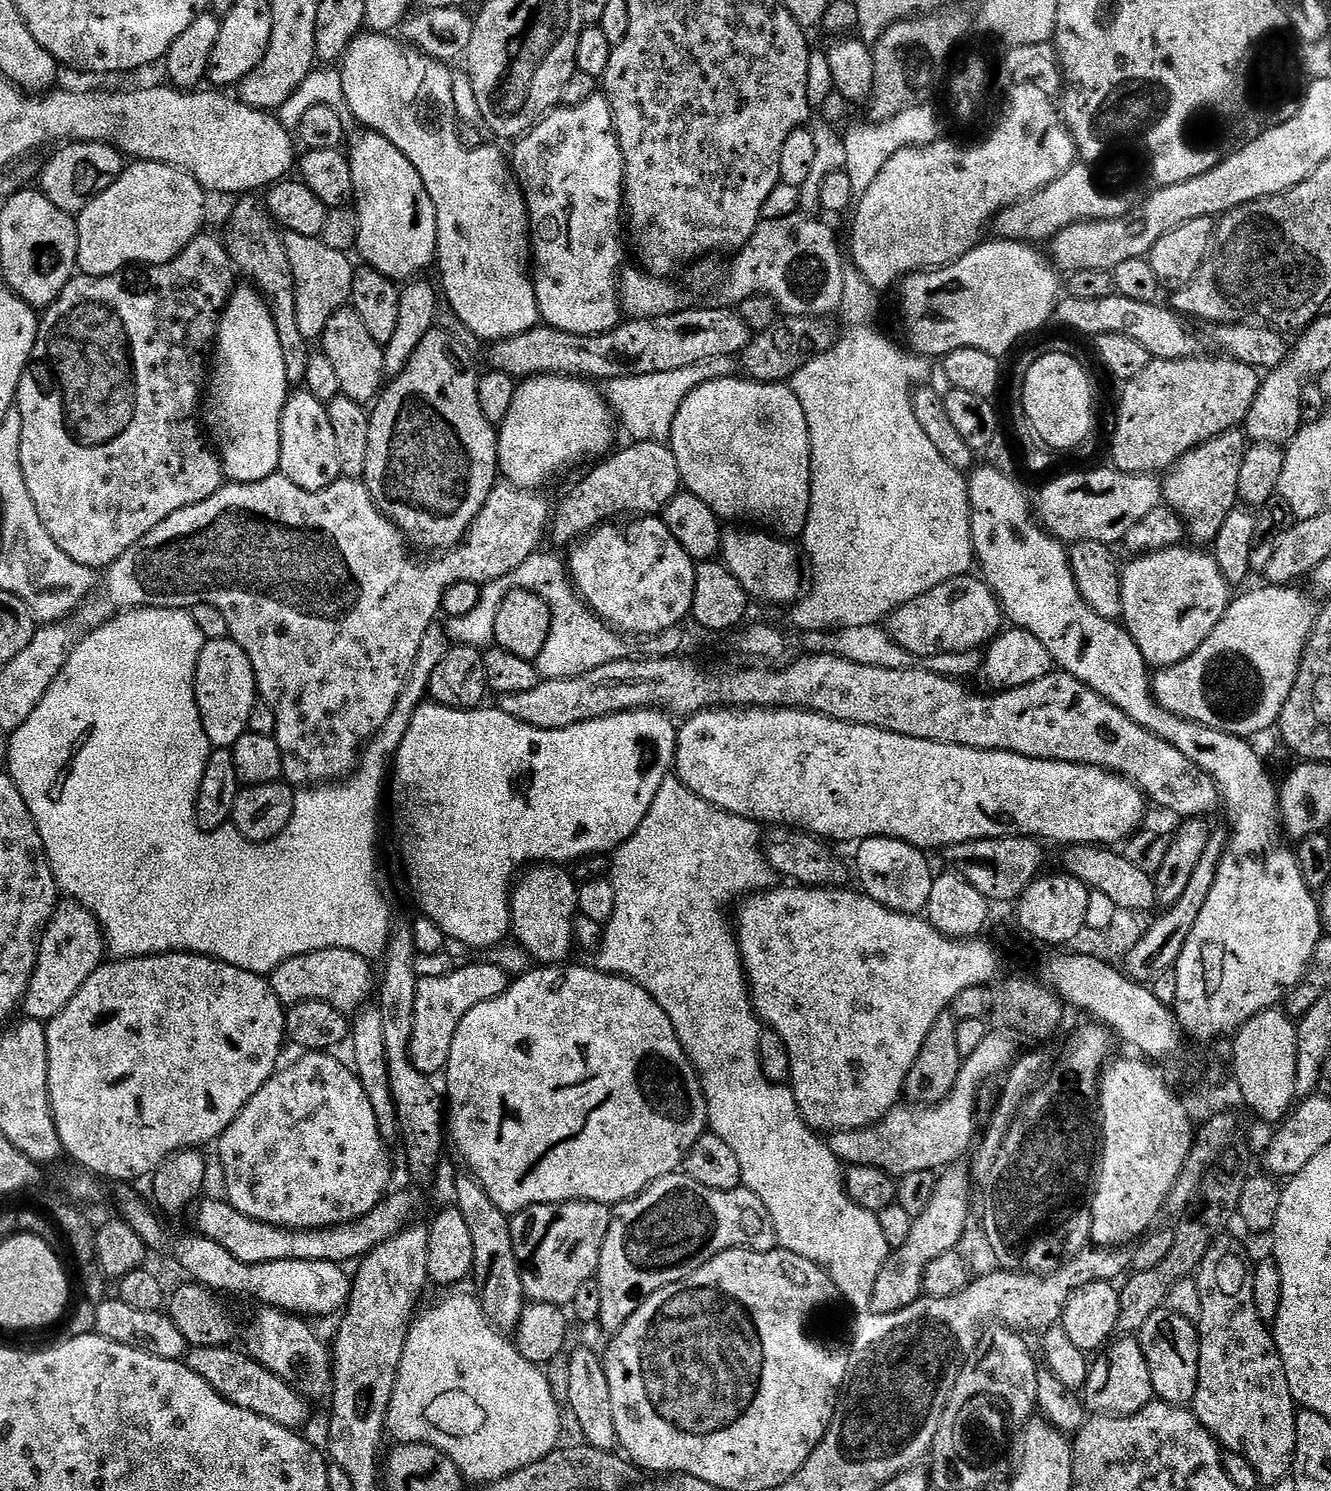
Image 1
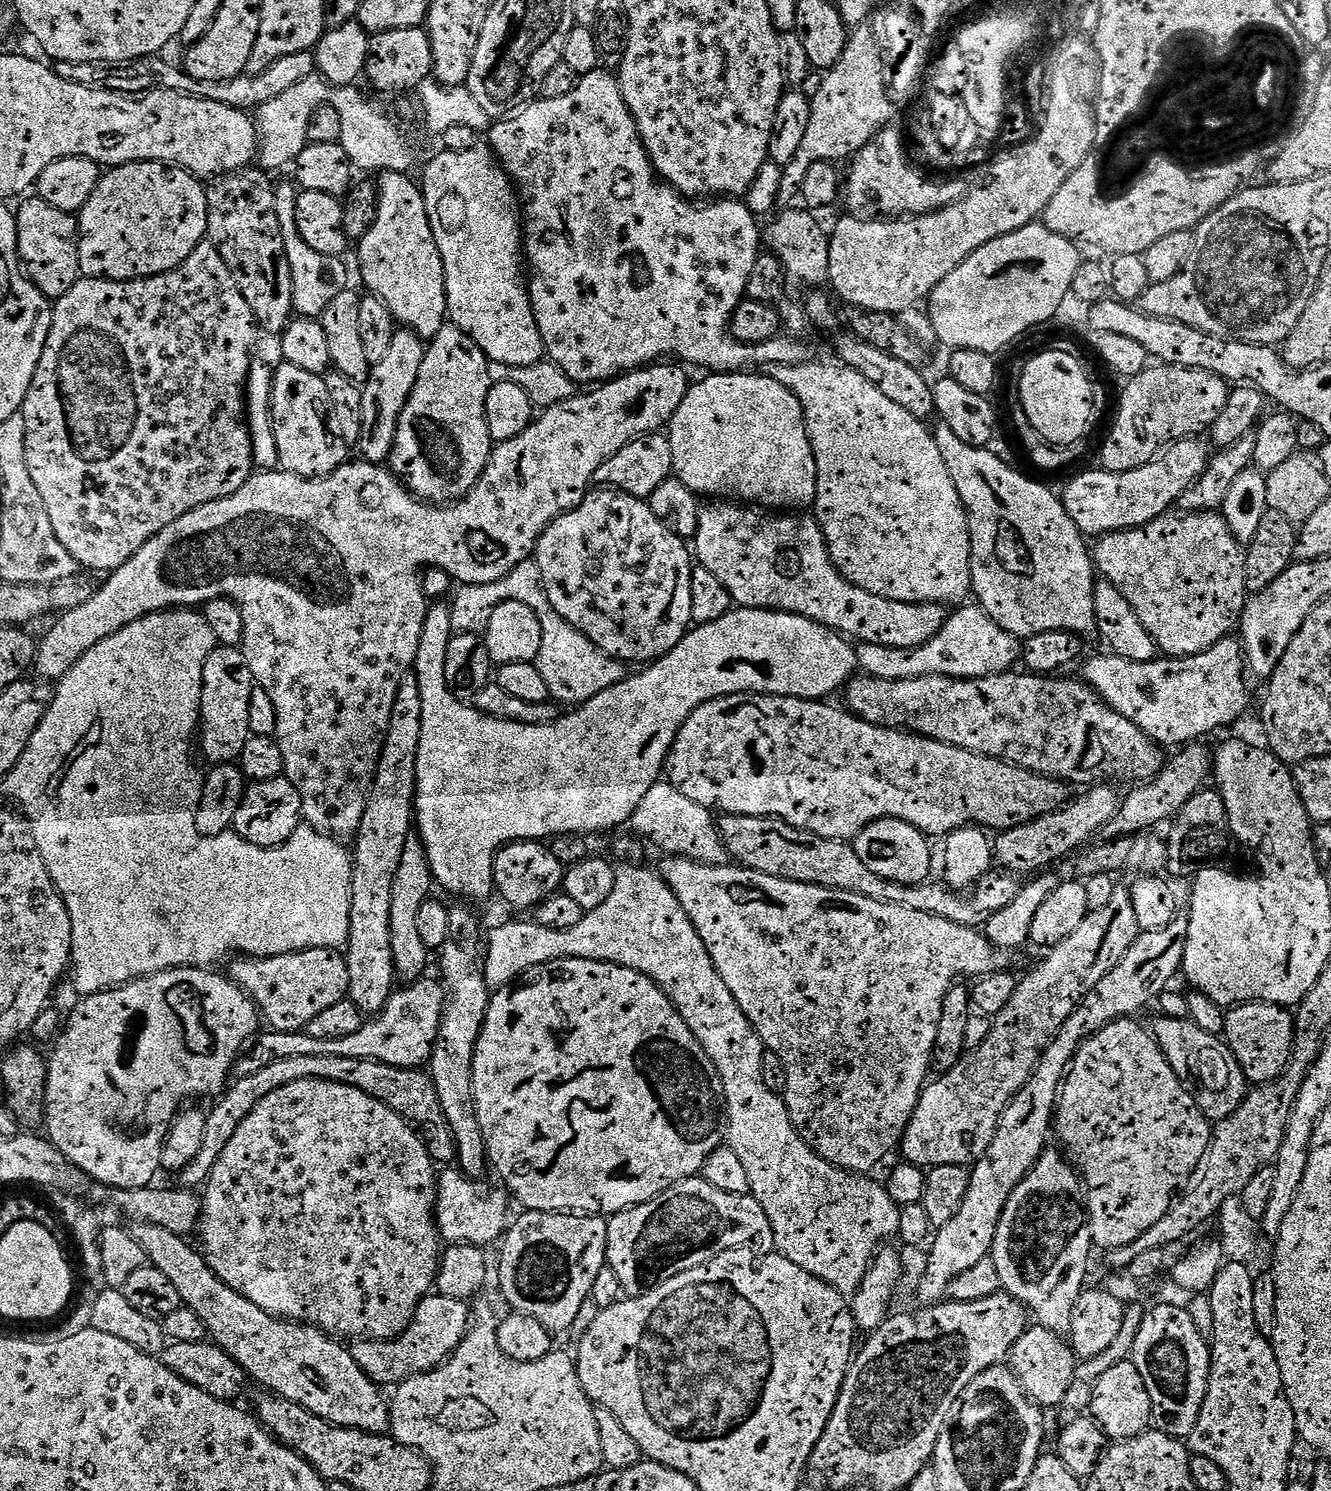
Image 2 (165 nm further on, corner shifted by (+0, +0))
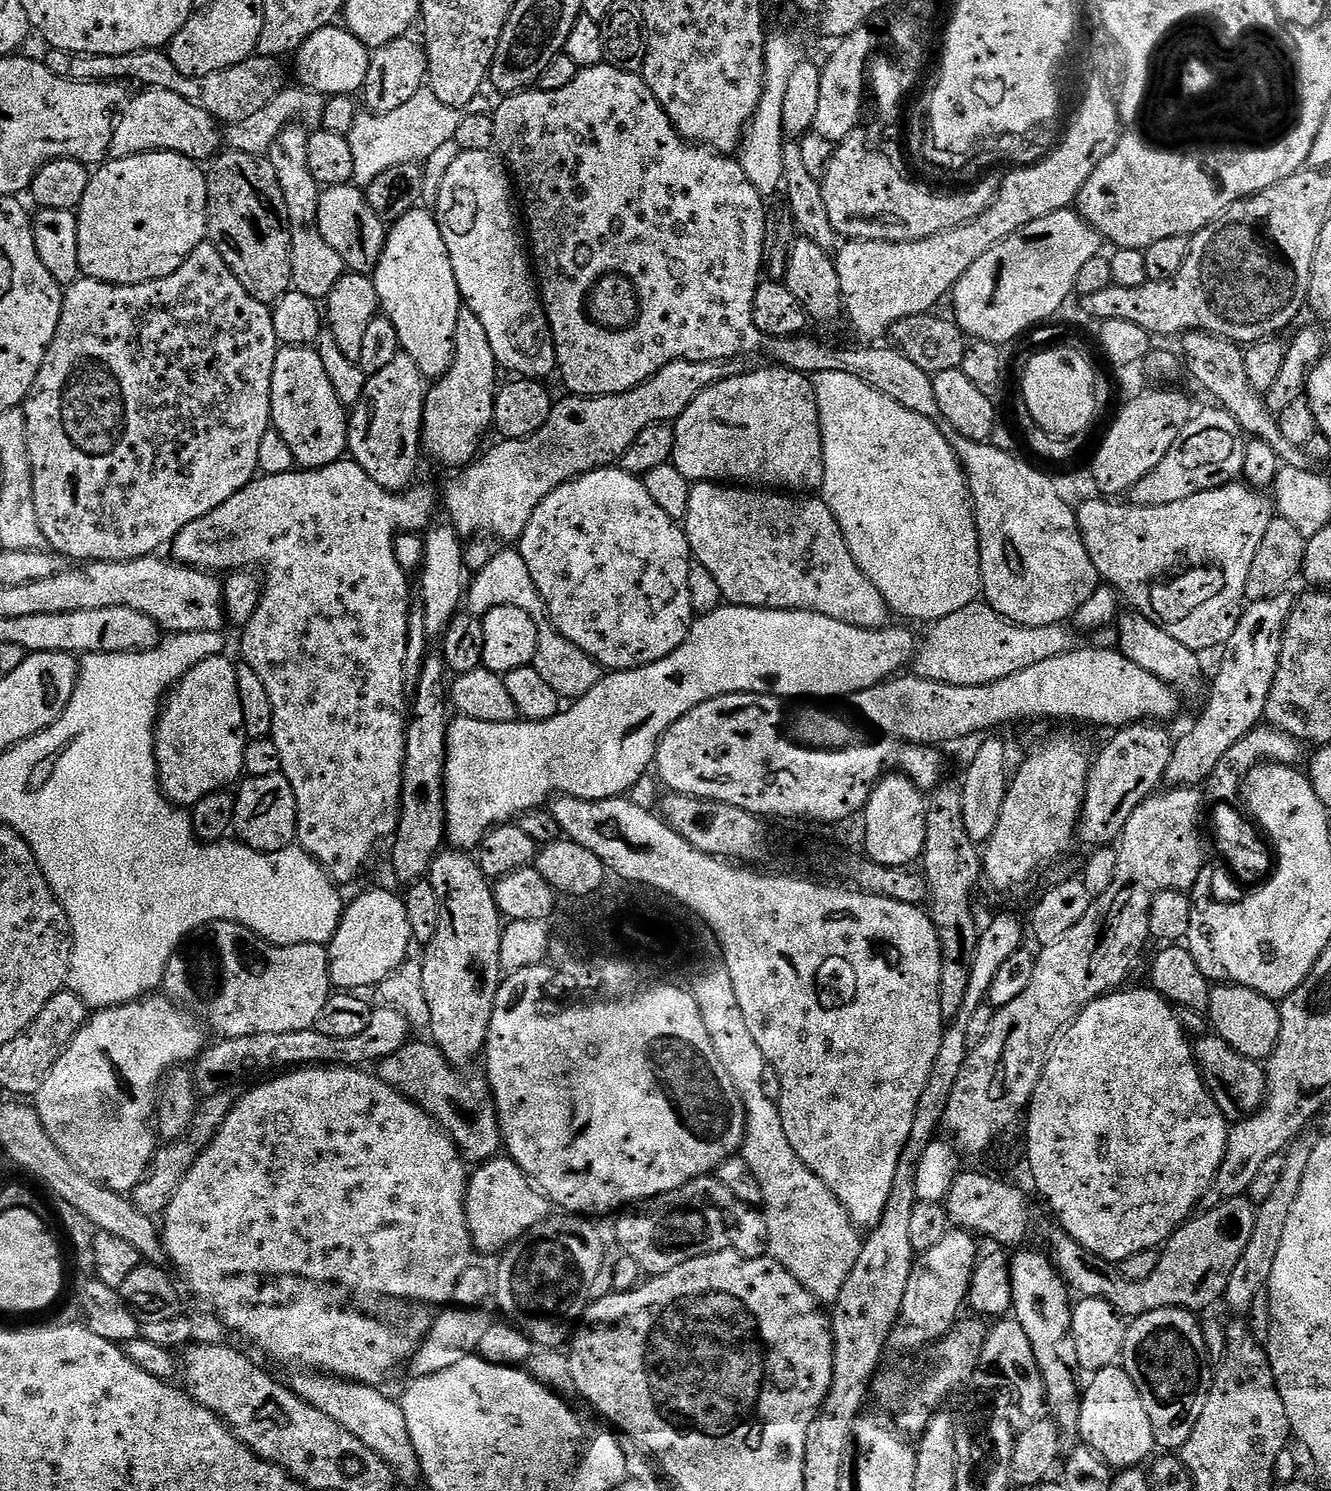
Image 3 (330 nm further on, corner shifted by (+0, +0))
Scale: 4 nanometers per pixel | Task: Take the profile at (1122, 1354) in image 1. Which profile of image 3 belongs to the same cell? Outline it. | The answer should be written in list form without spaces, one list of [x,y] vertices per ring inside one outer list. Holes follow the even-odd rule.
[[[1123,1366],[1098,1370],[1087,1381],[1080,1402],[1079,1439],[1093,1448],[1114,1470],[1132,1470],[1156,1448],[1154,1430],[1150,1426],[1150,1414],[1146,1414],[1146,1402],[1138,1394],[1138,1386]]]

